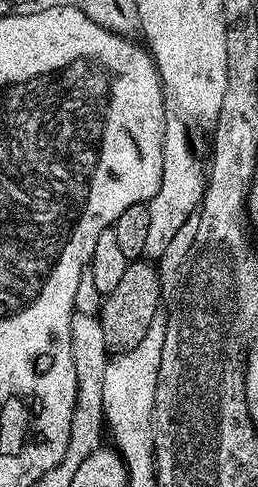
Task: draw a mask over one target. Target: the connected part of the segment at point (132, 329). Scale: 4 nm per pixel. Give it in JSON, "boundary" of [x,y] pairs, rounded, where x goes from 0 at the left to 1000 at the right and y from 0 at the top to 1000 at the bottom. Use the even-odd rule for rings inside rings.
{"boundary":[[[570,532],[500,534],[488,556],[442,598],[426,598],[395,618],[384,655],[395,663],[395,688],[407,710],[438,727],[484,725],[535,704],[550,704],[550,688],[609,657],[605,624],[620,618],[620,569],[609,546]]]}

